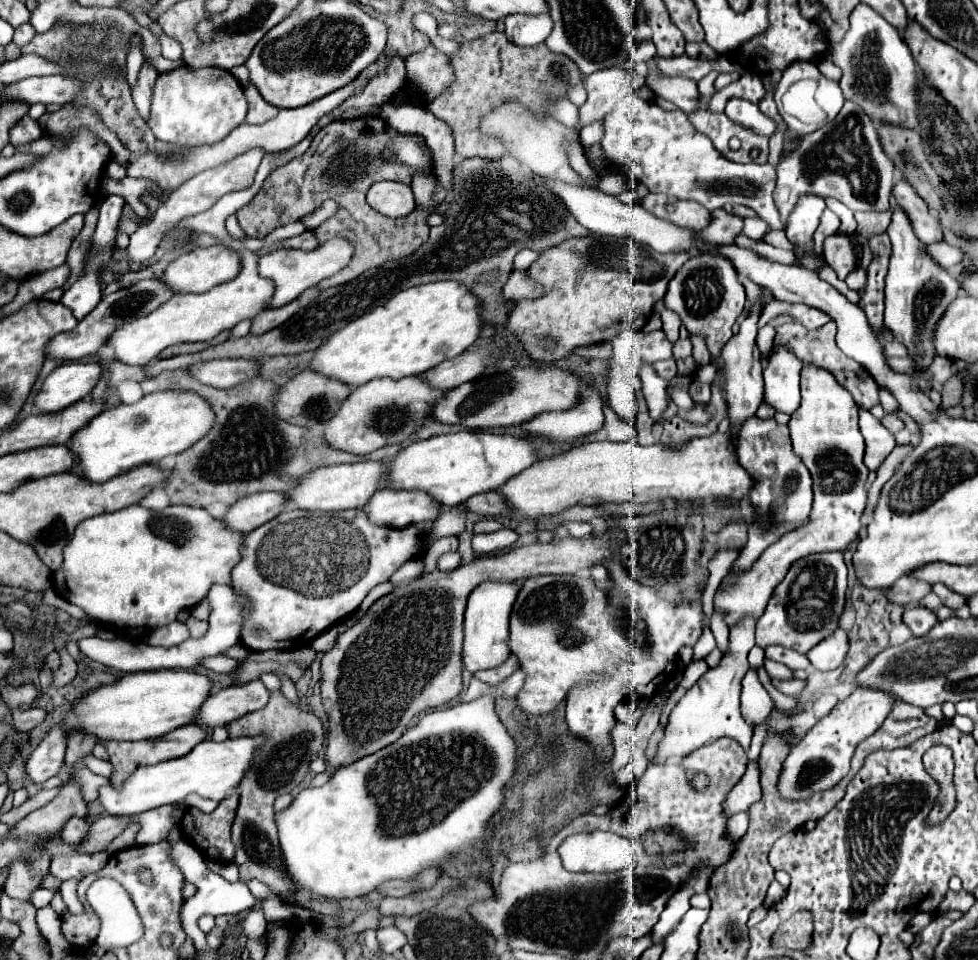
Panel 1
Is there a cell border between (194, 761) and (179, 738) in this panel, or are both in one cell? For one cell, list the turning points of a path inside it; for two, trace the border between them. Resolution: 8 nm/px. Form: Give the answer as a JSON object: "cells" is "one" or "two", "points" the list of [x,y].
{"cells":"two","points":[[136,771],[138,767],[157,765],[162,763],[162,761],[184,757],[198,743],[202,743],[209,736]]}

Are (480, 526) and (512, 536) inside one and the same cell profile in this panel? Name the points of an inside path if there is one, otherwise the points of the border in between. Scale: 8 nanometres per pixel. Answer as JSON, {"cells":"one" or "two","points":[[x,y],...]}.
{"cells":"two","points":[[475,534],[479,535],[486,533],[495,533],[503,527]]}

